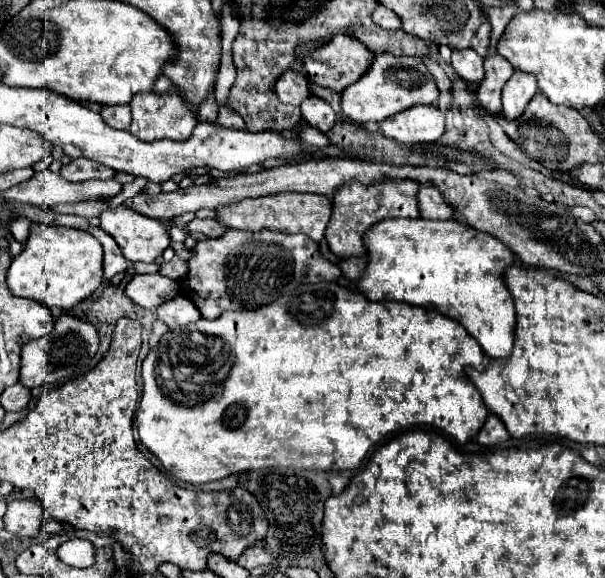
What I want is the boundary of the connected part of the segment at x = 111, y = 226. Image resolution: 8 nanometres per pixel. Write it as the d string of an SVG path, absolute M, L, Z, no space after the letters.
M126 205L102 211L100 229L114 237L128 261L150 263L170 247L168 229L164 229L158 219L134 213L126 209Z

